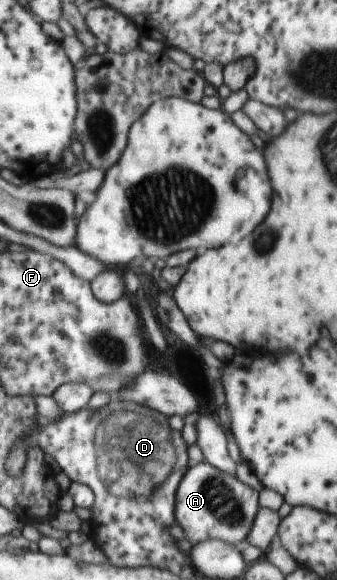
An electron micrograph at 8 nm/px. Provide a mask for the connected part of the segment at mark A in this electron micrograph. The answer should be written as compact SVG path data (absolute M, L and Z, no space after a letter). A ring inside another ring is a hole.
M202 460L183 472L175 490L174 515L184 537L191 545L205 540L221 540L236 547L236 544L251 530L252 518L258 510L258 494L236 479L234 474L225 473Z

